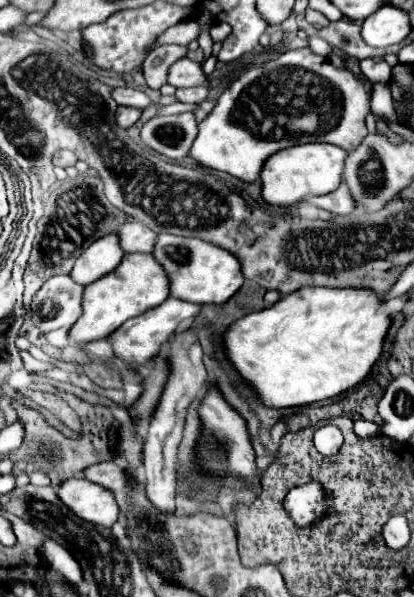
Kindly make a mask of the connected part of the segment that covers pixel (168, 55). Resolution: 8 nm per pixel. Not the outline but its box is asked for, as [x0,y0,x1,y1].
[143,46,187,90]

